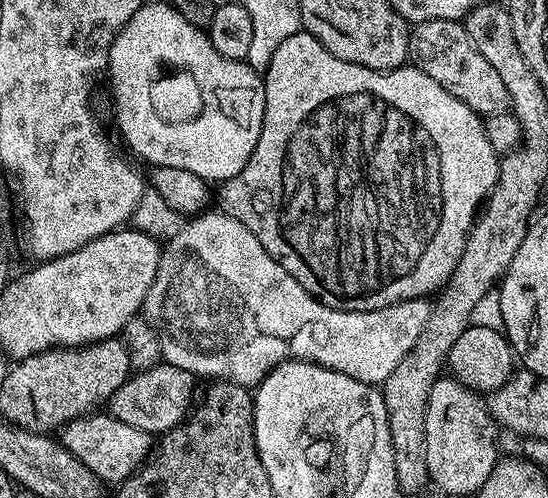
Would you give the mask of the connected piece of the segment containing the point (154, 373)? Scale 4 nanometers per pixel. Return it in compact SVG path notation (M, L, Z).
M155 364L127 378L126 383L109 399L109 413L132 428L140 428L152 436L158 436L185 420L194 396L194 382L195 375L187 370L169 364Z

